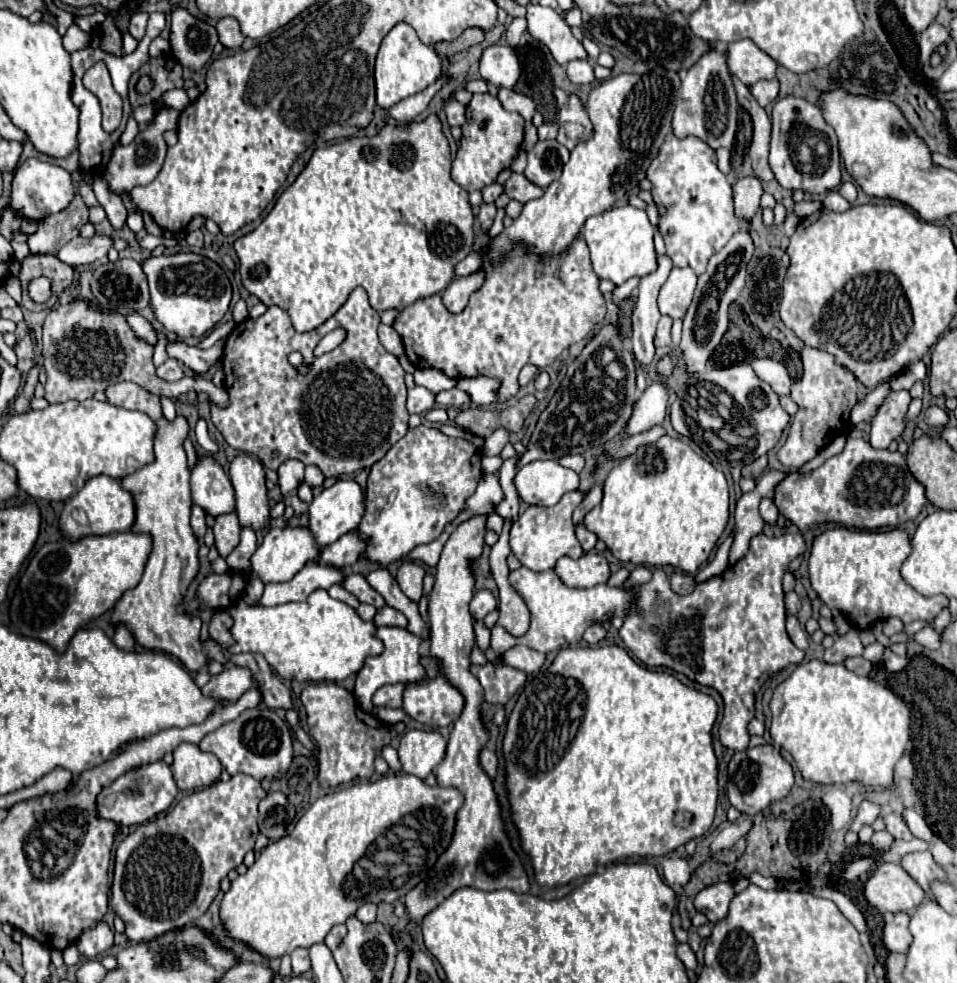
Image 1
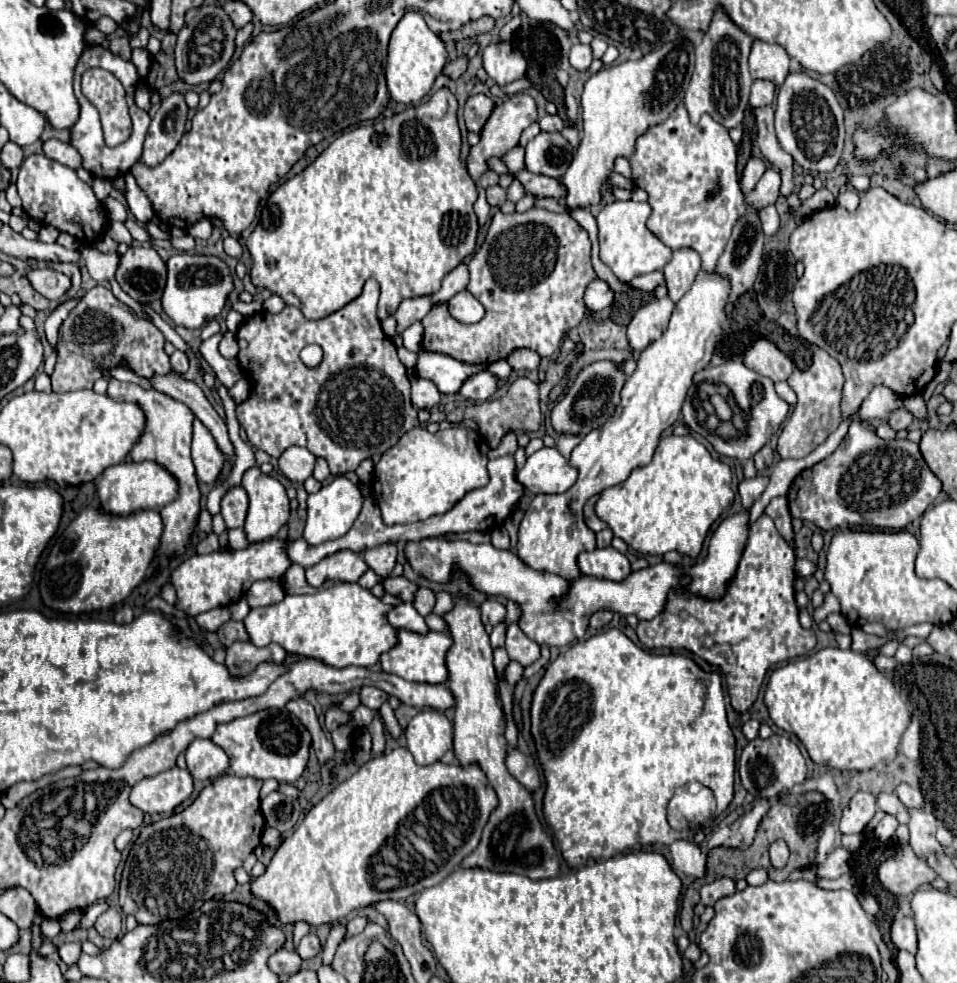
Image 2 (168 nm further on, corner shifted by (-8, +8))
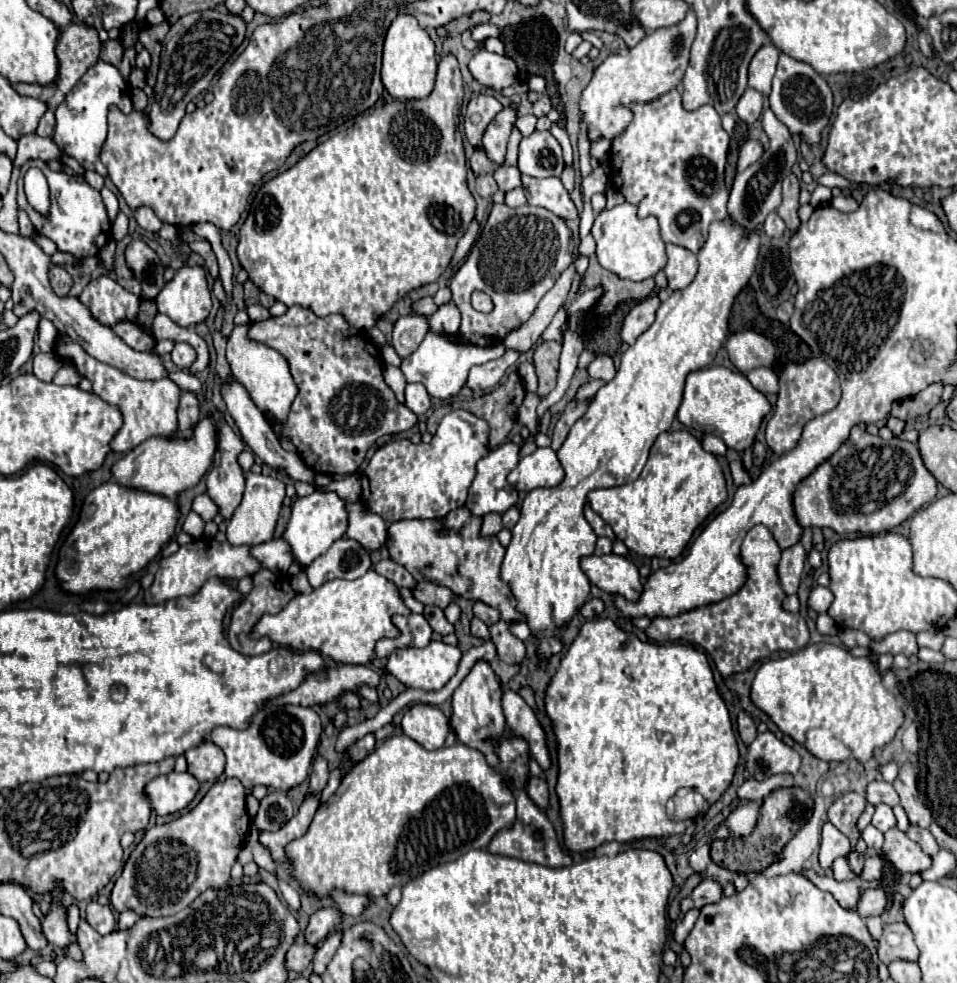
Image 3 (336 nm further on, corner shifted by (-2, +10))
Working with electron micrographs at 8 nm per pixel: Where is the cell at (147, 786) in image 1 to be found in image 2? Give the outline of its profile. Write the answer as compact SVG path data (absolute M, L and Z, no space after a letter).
M174 766L158 776L148 776L146 780L134 784L130 792L130 804L146 814L172 812L192 794L192 790L190 772Z

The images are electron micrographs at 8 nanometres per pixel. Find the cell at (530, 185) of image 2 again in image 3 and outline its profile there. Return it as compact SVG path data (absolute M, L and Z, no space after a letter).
M522 176L522 188L528 204L542 206L562 220L578 220L578 210L564 190L560 178L532 178Z

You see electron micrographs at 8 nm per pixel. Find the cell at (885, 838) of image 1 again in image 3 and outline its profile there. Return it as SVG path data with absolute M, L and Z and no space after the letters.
M884 804L876 806L876 812L874 812L874 816L872 816L872 824L874 824L880 832L886 832L886 830L894 828L894 826L896 826L896 816L894 816L892 808L890 808L890 806L884 806Z

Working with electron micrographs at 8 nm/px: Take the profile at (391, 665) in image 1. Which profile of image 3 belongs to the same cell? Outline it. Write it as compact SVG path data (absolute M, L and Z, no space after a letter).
M430 642L426 648L400 648L388 656L388 672L394 674L406 688L420 690L440 690L458 670L462 652L456 646L444 642Z

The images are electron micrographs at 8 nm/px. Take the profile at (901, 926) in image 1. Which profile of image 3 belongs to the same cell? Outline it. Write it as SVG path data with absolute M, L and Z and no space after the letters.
M906 922L884 926L884 932L878 940L878 957L884 964L890 964L894 960L918 962L918 956L920 952L914 944L914 936Z

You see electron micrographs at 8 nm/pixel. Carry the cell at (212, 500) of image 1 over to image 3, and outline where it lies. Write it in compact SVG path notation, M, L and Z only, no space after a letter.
M182 392L180 406L178 406L178 428L184 436L192 436L192 426L200 418L198 398L192 392Z

